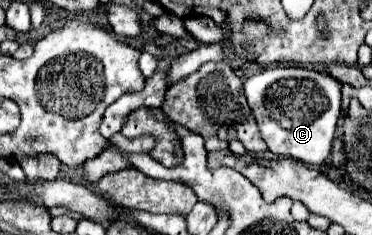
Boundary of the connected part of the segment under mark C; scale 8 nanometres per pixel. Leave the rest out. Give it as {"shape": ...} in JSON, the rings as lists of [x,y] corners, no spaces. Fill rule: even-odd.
{"shape":[[[278,66],[246,78],[244,96],[272,154],[318,166],[328,160],[332,150],[340,116],[340,88],[340,80],[326,72],[302,66]]]}

